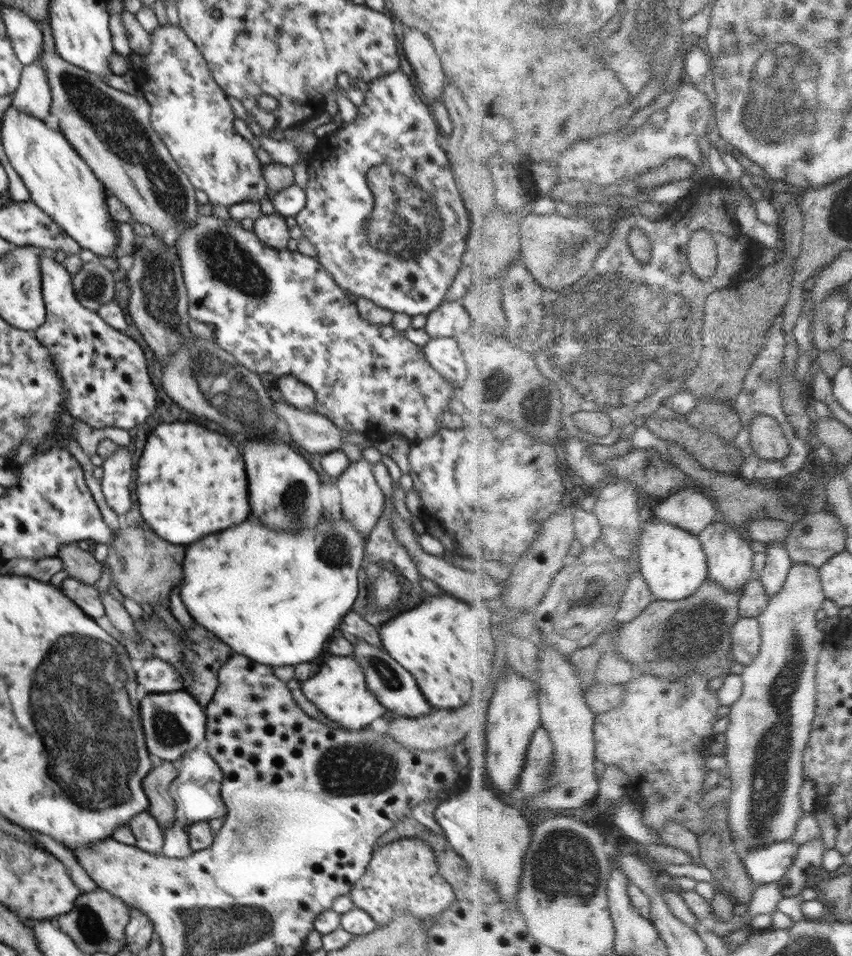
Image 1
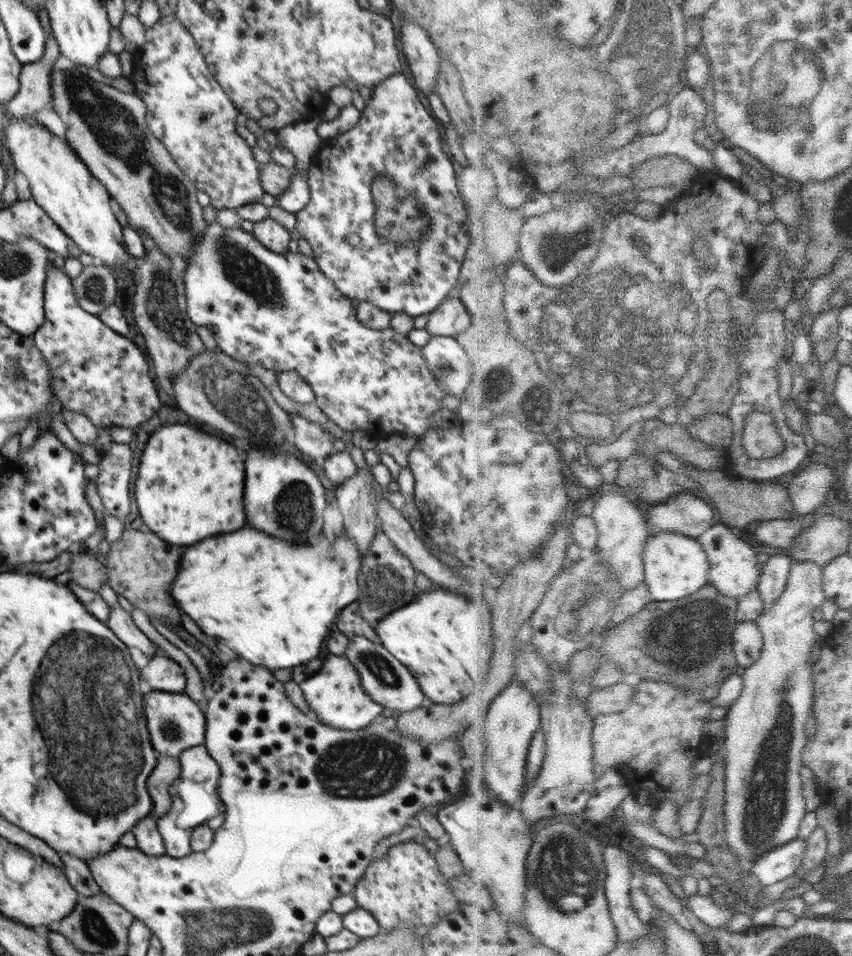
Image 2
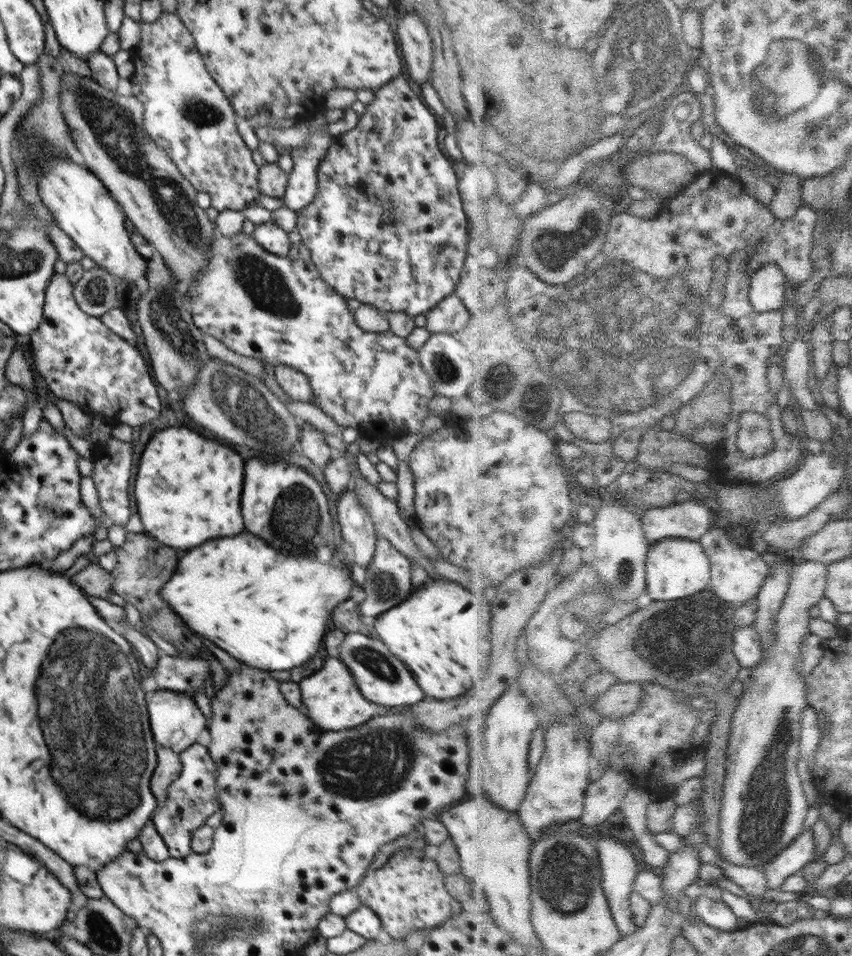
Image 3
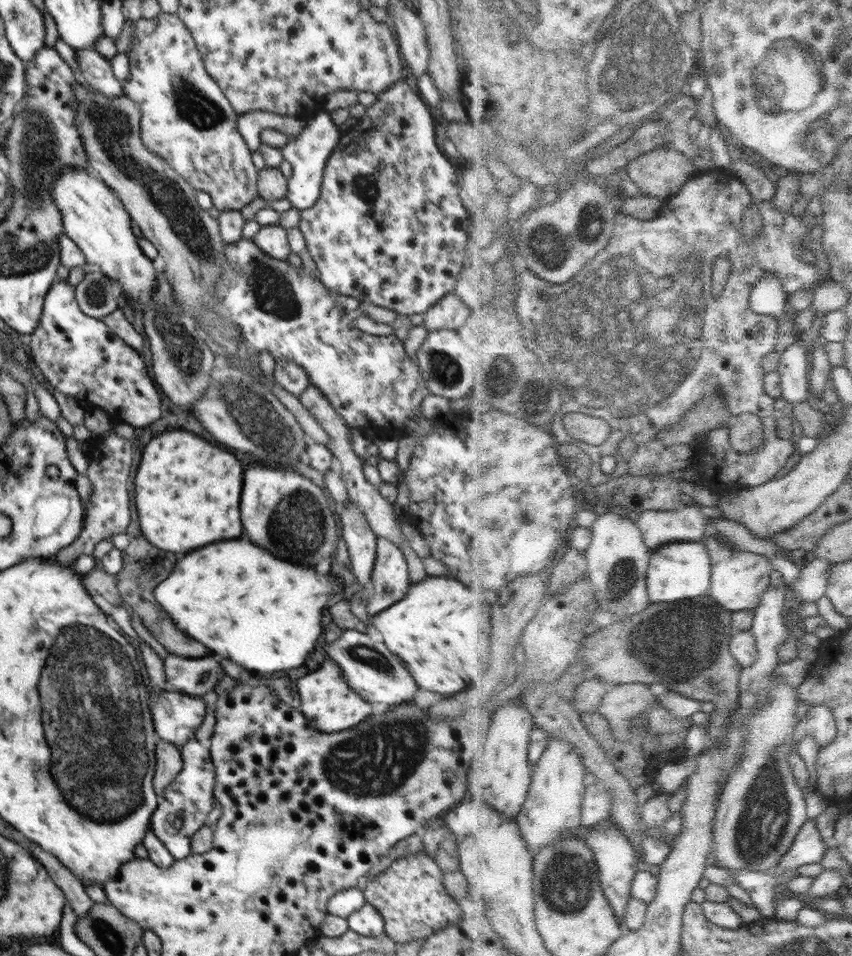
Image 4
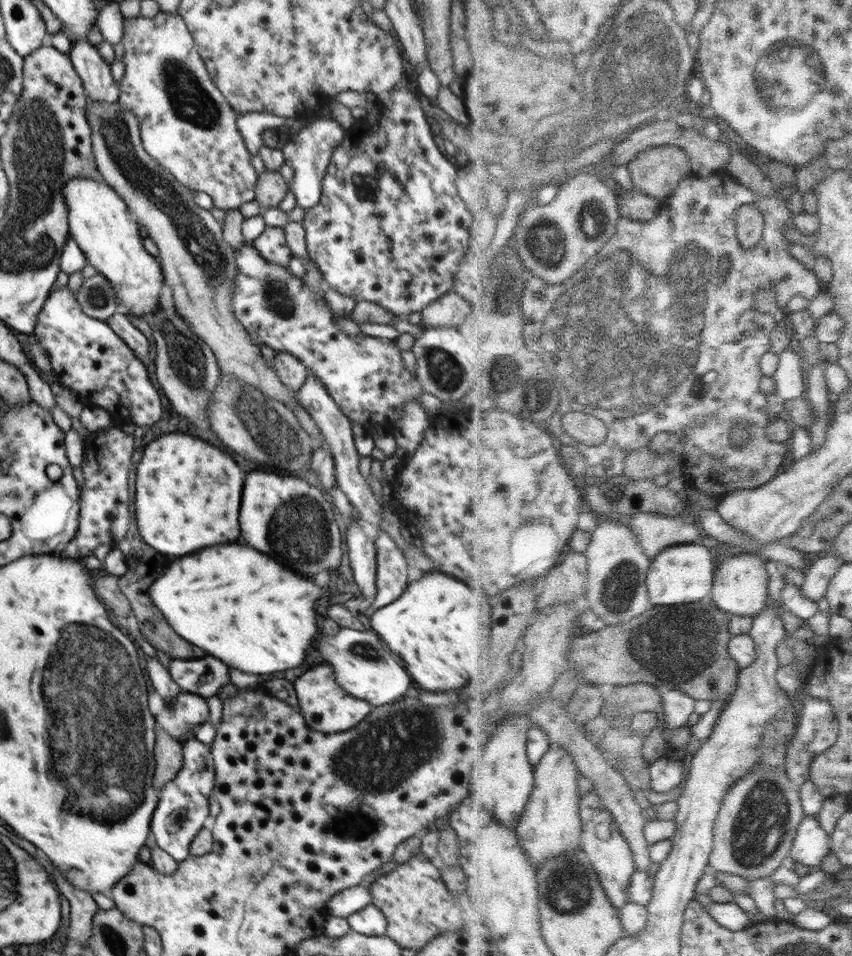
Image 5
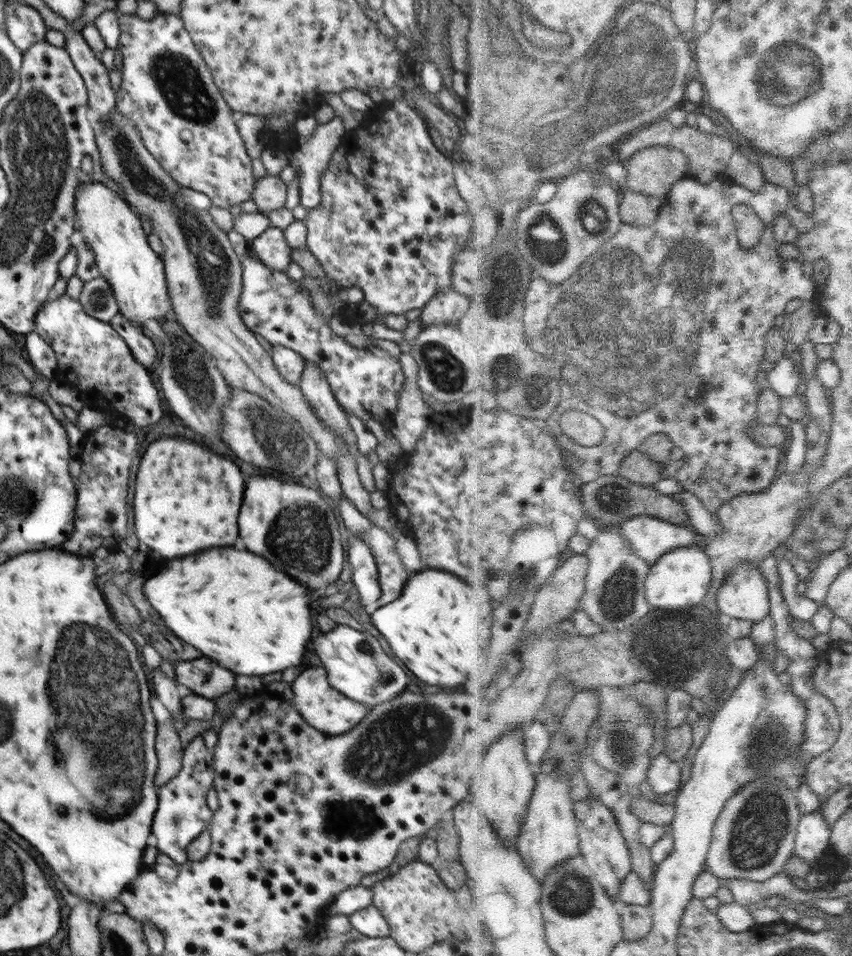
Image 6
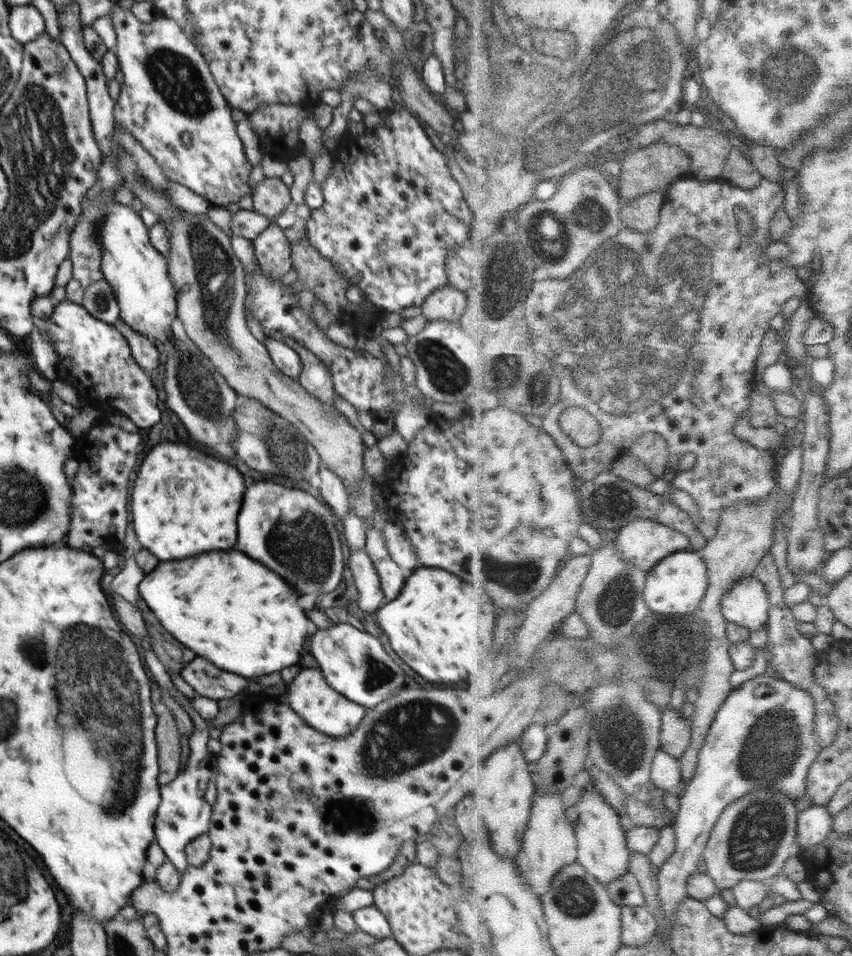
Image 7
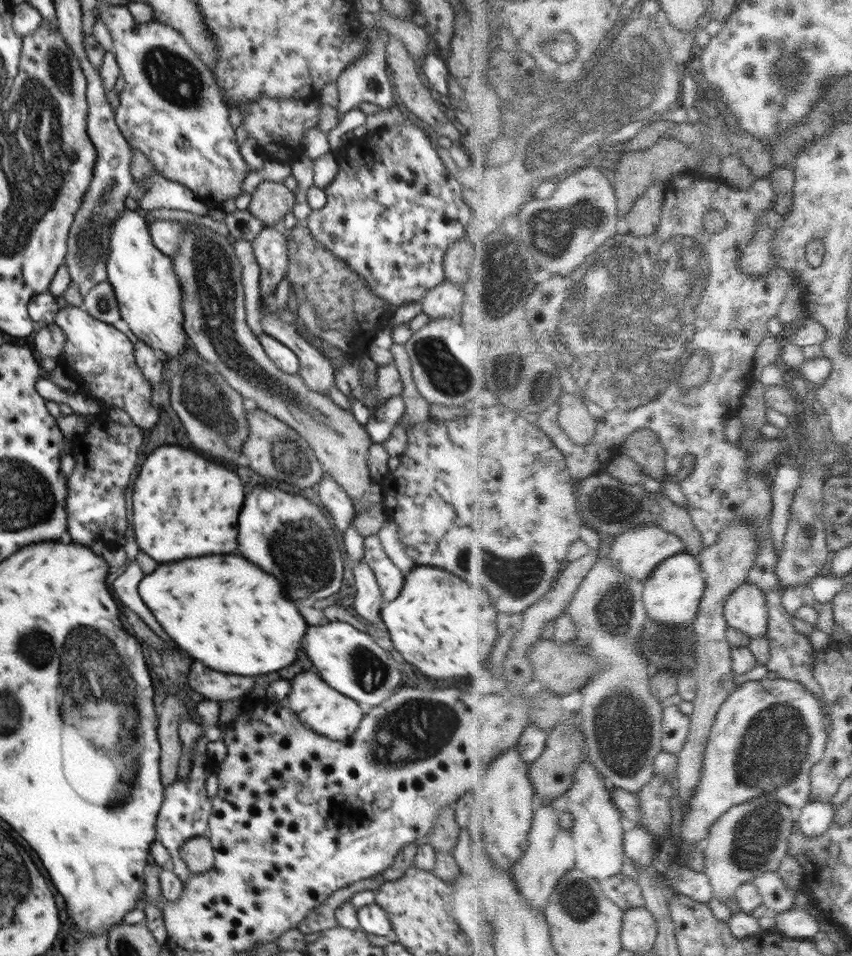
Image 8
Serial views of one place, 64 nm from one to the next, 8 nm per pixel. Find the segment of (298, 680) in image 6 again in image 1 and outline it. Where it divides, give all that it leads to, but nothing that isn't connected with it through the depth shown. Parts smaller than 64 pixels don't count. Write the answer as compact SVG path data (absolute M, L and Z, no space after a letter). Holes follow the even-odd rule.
M330 656L330 658L326 658L322 668L314 676L301 680L301 687L310 702L313 702L327 718L346 730L366 728L366 724L370 724L372 720L380 718L386 712L386 708L368 690L364 670L350 656Z

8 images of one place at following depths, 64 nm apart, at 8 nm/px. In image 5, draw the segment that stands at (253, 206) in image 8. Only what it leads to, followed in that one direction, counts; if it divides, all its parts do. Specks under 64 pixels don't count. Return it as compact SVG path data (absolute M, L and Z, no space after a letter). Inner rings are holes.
M264 171L257 177L255 188L255 200L258 201L260 209L278 208L288 192L288 182L279 171Z

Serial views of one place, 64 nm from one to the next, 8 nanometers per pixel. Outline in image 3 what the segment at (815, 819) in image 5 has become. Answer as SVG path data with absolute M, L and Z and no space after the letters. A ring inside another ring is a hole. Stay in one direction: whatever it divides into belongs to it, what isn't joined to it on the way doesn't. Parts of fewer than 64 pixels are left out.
M813 827L812 830L806 830L788 849L784 849L778 857L762 868L769 880L770 888L780 891L790 876L801 874L803 868L816 860L816 851L818 844Z

